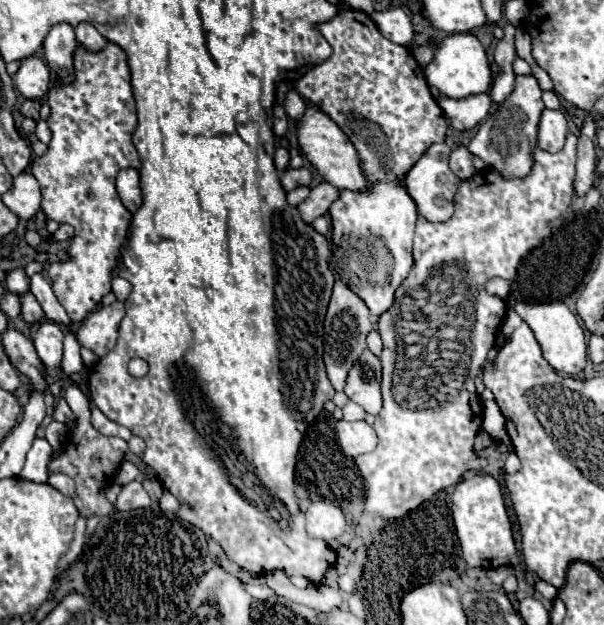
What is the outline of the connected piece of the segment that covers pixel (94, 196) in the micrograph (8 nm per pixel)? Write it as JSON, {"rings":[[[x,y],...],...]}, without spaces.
{"rings":[[[106,42],[106,46],[98,52],[92,52],[84,48],[82,44],[76,44],[74,50],[74,82],[64,84],[60,78],[56,78],[56,84],[48,90],[48,104],[50,104],[50,116],[48,126],[52,130],[52,140],[48,144],[48,150],[44,156],[36,156],[30,164],[30,172],[40,184],[42,190],[42,210],[46,218],[56,222],[66,222],[74,226],[74,238],[68,246],[68,260],[54,262],[48,268],[48,278],[52,282],[52,290],[58,298],[58,302],[64,306],[66,314],[72,322],[82,322],[92,310],[98,308],[104,294],[112,292],[112,276],[114,268],[120,256],[120,248],[126,240],[128,226],[132,220],[132,214],[124,208],[124,204],[118,198],[114,180],[116,174],[122,168],[128,166],[140,166],[138,152],[132,144],[132,132],[136,130],[136,104],[132,96],[132,84],[130,84],[130,68],[126,52]]]}

